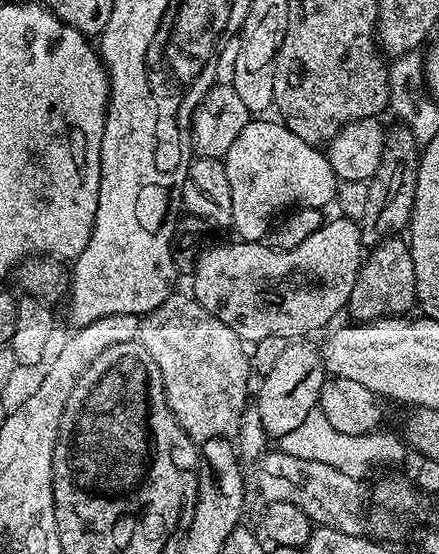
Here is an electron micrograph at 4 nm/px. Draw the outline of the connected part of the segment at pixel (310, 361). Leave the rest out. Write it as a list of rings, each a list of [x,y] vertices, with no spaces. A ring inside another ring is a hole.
[[[309,342],[288,343],[285,355],[273,365],[273,370],[265,374],[258,381],[259,405],[257,411],[263,428],[268,437],[278,438],[289,434],[296,426],[301,426],[309,414],[319,407],[319,395],[322,392],[323,383],[329,377],[326,368],[323,367],[323,353]]]

